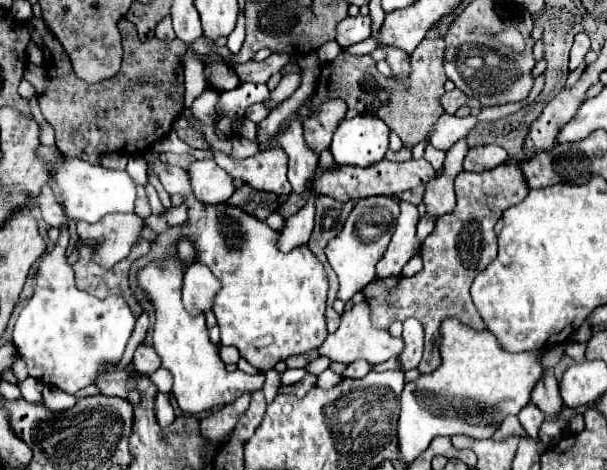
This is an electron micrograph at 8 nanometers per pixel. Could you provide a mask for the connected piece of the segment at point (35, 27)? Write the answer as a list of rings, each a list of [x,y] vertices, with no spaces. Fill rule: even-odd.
[[[31,19],[27,23],[31,39],[45,53],[45,69],[49,75],[49,91],[39,97],[41,113],[47,123],[55,129],[55,141],[59,151],[67,157],[79,157],[89,163],[101,161],[107,153],[125,155],[145,155],[155,139],[171,131],[173,105],[183,105],[183,67],[177,57],[187,51],[187,45],[179,39],[163,41],[151,37],[141,41],[135,25],[129,19],[119,21],[121,43],[123,43],[123,63],[113,79],[101,81],[97,85],[87,85],[77,79],[65,49],[55,41],[53,33],[43,21]],[[131,89],[133,95],[125,97],[123,91]]]

